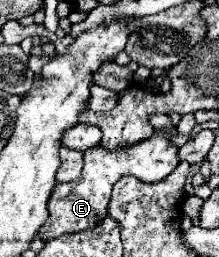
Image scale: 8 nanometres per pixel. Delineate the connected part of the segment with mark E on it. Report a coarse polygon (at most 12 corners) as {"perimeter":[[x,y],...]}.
{"perimeter":[[150,139],[84,153],[76,181],[58,183],[38,237],[94,229],[108,215],[112,185],[134,175],[166,179],[178,147]]}

